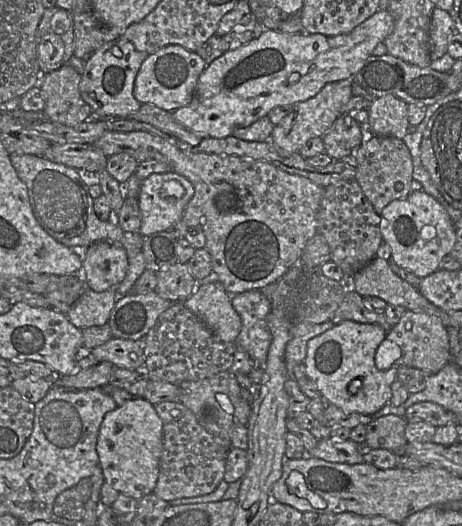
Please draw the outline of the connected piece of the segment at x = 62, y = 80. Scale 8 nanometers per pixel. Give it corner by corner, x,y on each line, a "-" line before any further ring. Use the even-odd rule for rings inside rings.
69,64
40,77
48,121
73,126
91,118
92,109
79,92
80,81
81,74

